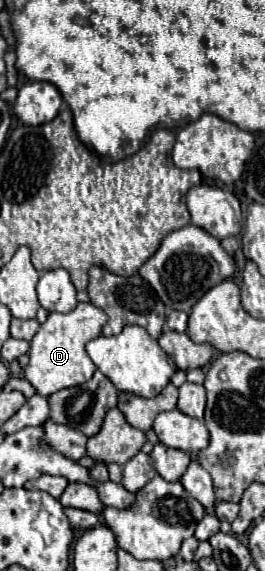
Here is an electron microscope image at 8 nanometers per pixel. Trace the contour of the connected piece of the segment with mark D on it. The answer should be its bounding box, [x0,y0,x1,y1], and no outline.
[25,302,107,396]

